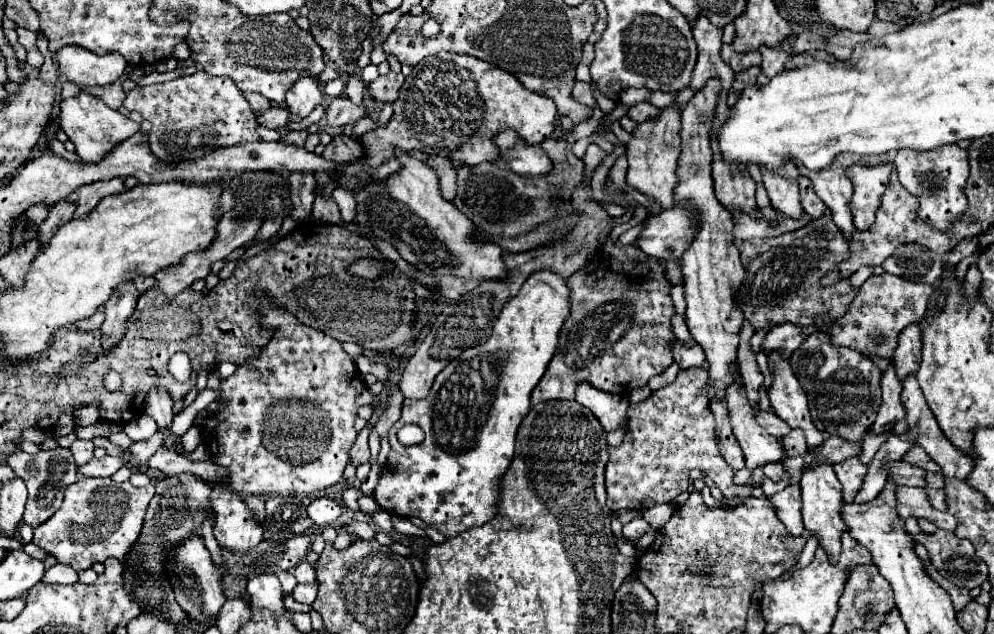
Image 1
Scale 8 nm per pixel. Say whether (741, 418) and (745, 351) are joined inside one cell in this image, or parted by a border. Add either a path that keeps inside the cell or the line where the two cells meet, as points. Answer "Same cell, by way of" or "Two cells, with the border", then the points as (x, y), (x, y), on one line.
Two cells, with the border (738, 378), (746, 386), (746, 391), (748, 392), (748, 397), (750, 398), (750, 401), (758, 402)

